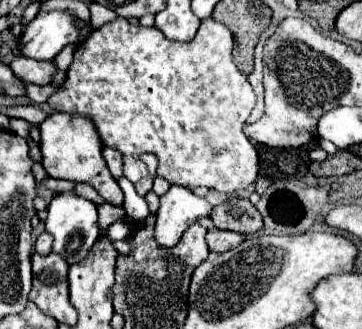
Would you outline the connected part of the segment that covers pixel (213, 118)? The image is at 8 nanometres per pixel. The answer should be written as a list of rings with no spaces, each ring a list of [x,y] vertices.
[[[119,17],[91,31],[89,37],[77,45],[63,87],[53,93],[47,103],[55,111],[89,117],[105,147],[113,147],[123,155],[157,155],[157,175],[171,185],[205,185],[231,195],[251,185],[259,175],[257,151],[243,133],[243,125],[255,105],[255,93],[247,77],[235,67],[231,53],[233,35],[215,19],[203,19],[195,39],[181,43],[165,39],[157,27],[131,25]]]

